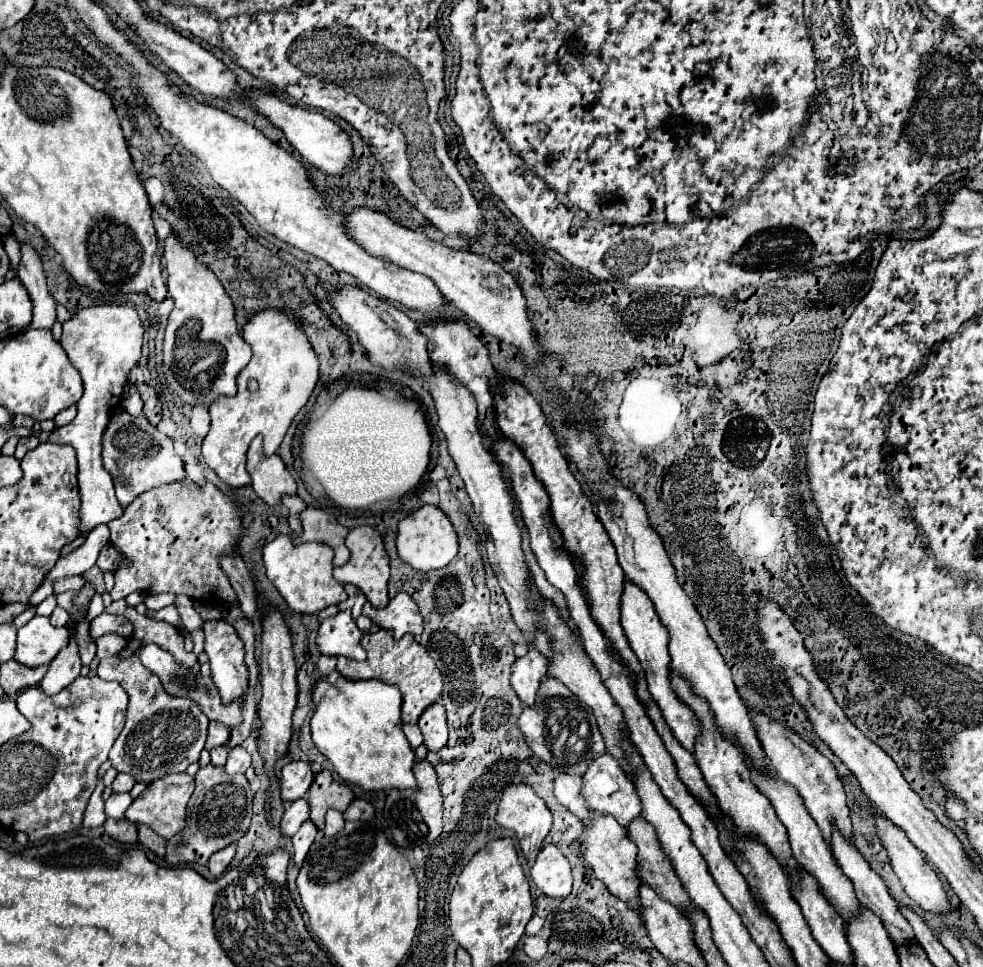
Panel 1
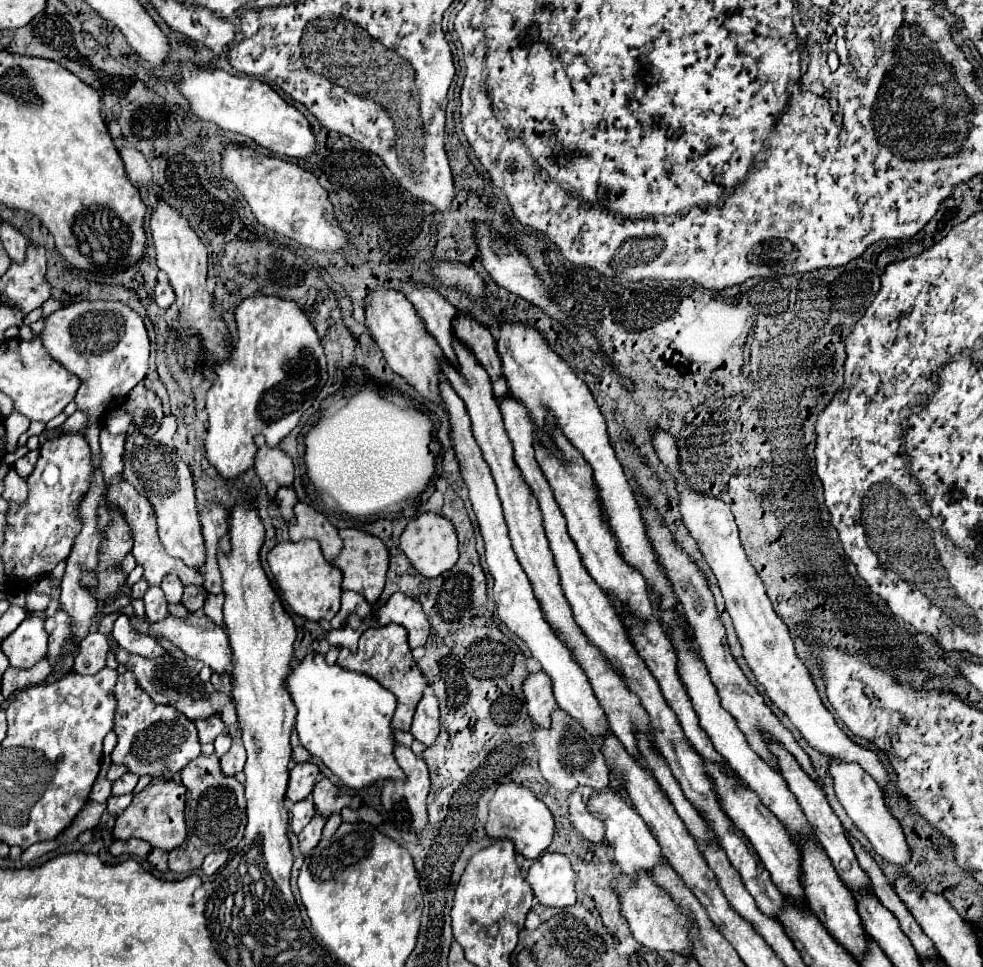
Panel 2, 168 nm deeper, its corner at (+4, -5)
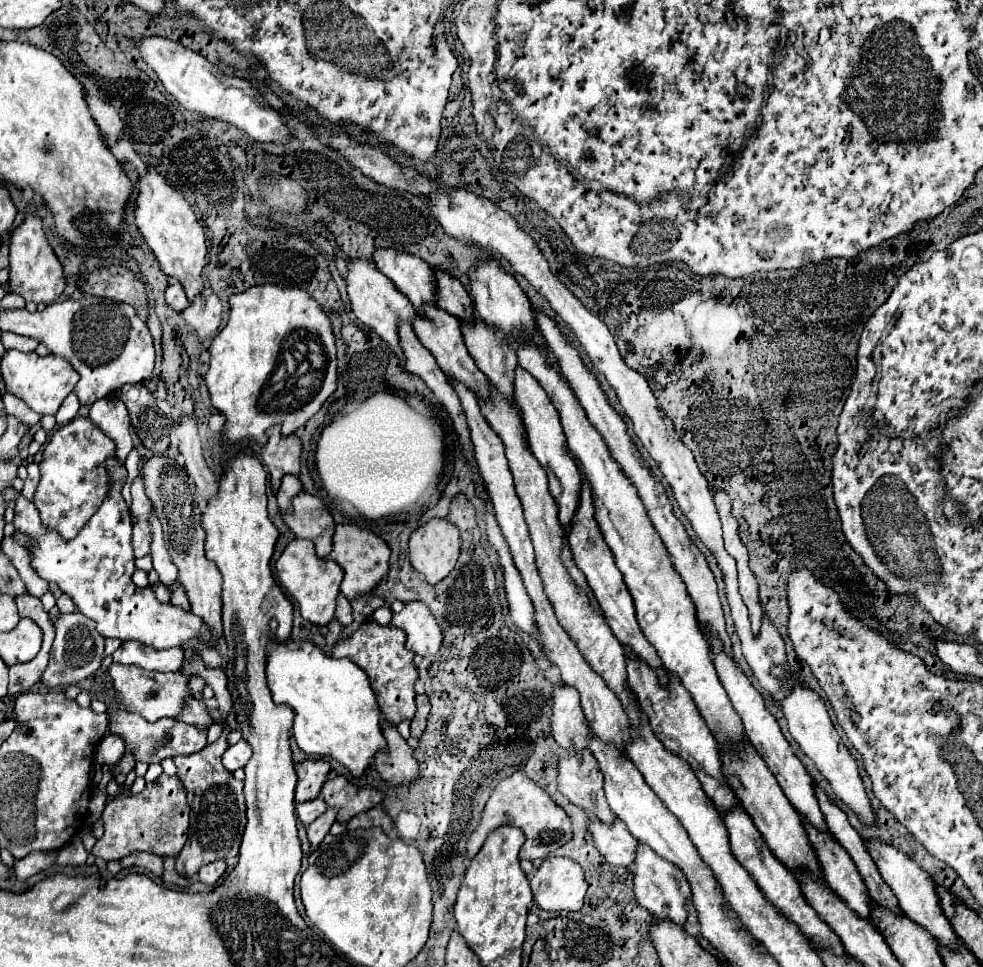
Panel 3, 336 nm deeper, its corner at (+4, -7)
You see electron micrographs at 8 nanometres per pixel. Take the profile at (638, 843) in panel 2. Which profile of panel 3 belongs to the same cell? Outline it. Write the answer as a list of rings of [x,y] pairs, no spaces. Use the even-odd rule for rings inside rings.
[[[638,845],[636,859],[632,863],[632,875],[634,875],[634,895],[636,901],[648,909],[650,913],[658,915],[660,919],[672,919],[680,925],[686,923],[686,909],[684,901],[690,897],[690,885],[686,885],[686,877],[682,877],[682,869],[670,865],[670,861],[662,861],[654,853],[654,849],[646,849],[646,845]]]

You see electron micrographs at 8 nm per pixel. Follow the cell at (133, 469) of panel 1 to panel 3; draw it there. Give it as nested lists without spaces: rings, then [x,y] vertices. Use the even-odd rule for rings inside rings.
[[[152,455],[150,459],[146,459],[140,471],[140,477],[146,487],[146,495],[152,501],[154,511],[166,533],[166,547],[170,551],[174,565],[180,571],[178,581],[184,585],[188,593],[192,613],[202,617],[204,623],[210,625],[214,637],[220,639],[222,635],[222,613],[220,613],[222,611],[222,603],[220,603],[222,577],[216,565],[208,561],[204,553],[206,531],[202,529],[202,523],[200,523],[202,511],[200,511],[200,503],[196,497],[194,481],[184,467],[176,467],[174,457],[162,457],[162,455]]]

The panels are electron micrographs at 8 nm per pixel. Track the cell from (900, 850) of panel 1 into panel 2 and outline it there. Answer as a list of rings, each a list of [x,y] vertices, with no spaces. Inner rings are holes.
[[[828,759],[830,763],[830,775],[834,779],[834,791],[838,801],[842,803],[842,807],[846,809],[848,817],[856,823],[856,827],[866,835],[866,839],[872,843],[874,851],[884,857],[888,863],[896,863],[898,867],[904,867],[910,851],[902,833],[900,823],[892,817],[892,813],[886,809],[884,799],[882,799],[882,791],[878,787],[878,783],[858,765],[858,763],[844,763],[840,759]]]

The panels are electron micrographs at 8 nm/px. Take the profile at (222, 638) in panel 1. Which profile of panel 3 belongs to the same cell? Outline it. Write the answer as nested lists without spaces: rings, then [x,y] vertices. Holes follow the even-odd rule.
[[[118,457],[106,461],[110,489],[106,501],[84,525],[80,535],[72,541],[64,541],[56,531],[46,529],[40,523],[38,509],[32,501],[20,493],[14,501],[14,525],[26,535],[36,539],[32,549],[32,567],[48,583],[58,583],[62,593],[70,595],[78,611],[96,621],[96,629],[104,637],[116,637],[122,641],[134,639],[154,649],[184,647],[190,641],[212,643],[210,627],[190,611],[160,603],[150,587],[136,587],[132,583],[134,551],[132,551],[132,521],[128,505],[122,497],[122,487],[128,481],[128,471]]]

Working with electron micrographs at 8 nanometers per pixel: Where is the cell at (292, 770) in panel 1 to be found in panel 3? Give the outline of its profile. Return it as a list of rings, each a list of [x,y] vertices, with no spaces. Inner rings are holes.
[[[306,759],[296,767],[298,771],[298,785],[296,785],[296,803],[304,803],[310,799],[316,799],[326,775],[330,771],[330,765],[320,759]]]

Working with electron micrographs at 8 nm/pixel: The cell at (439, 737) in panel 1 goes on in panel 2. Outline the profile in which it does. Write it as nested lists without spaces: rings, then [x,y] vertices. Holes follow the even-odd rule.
[[[426,687],[424,697],[418,703],[418,709],[414,713],[414,723],[412,723],[410,733],[414,735],[414,739],[422,741],[428,747],[438,737],[438,723],[440,723],[438,699],[436,699],[432,687]]]

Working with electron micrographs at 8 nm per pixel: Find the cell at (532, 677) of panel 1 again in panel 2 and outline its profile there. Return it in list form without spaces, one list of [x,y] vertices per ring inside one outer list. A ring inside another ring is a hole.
[[[544,671],[528,675],[528,679],[524,681],[524,697],[534,723],[548,729],[550,715],[554,709],[558,709],[552,693],[552,679]]]

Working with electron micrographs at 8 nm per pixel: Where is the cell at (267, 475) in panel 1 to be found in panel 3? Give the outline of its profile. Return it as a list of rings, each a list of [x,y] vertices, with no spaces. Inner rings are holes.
[[[278,425],[268,431],[268,443],[262,447],[260,457],[264,467],[270,471],[270,483],[274,493],[278,493],[284,475],[300,473],[300,453],[302,443],[296,435],[284,437]]]

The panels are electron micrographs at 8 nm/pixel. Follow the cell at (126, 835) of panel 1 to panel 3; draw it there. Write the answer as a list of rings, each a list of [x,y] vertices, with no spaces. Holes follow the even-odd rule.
[[[130,853],[130,855],[122,857],[120,865],[122,865],[122,867],[132,867],[132,865],[136,865],[136,867],[142,867],[142,869],[154,873],[156,877],[162,875],[162,857],[158,857],[158,855],[154,855],[154,853]]]

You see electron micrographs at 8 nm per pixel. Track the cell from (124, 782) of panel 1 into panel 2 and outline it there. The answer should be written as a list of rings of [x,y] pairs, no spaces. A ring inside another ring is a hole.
[[[128,771],[126,775],[122,775],[120,779],[114,781],[114,785],[112,785],[112,793],[114,793],[114,795],[122,795],[122,793],[130,793],[130,791],[134,791],[138,779],[140,779],[138,775],[134,775],[134,773]]]

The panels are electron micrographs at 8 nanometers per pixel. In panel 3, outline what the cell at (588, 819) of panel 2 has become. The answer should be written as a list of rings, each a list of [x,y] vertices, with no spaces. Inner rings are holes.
[[[590,813],[588,829],[594,839],[596,849],[604,855],[604,859],[608,863],[622,865],[622,867],[632,865],[638,839],[634,839],[634,835],[626,829],[626,825],[622,825],[622,821],[618,817],[614,819],[614,823],[606,825],[606,823],[598,821],[598,817],[594,817],[594,813]]]

